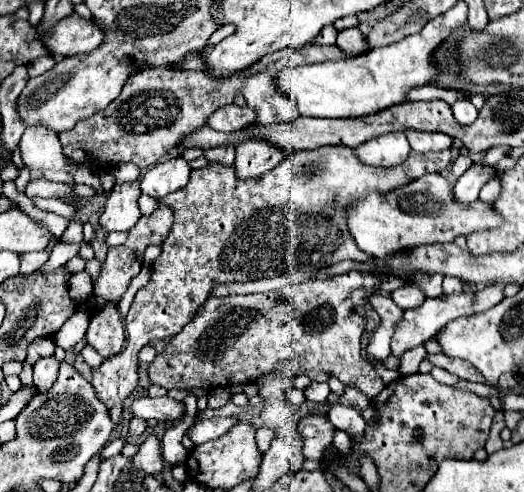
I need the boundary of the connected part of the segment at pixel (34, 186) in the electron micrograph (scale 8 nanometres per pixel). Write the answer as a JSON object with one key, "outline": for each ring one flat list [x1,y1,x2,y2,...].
{"outline":[[41,178,41,182,29,182,27,188,25,188,25,194,29,198,33,196,43,196,43,198,61,198,65,194,71,192,71,186,67,184,53,184,53,182,47,182]]}

